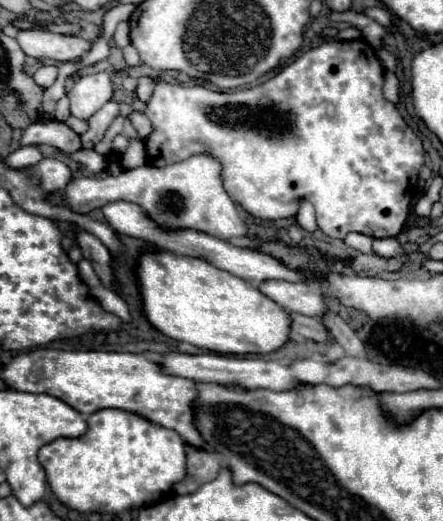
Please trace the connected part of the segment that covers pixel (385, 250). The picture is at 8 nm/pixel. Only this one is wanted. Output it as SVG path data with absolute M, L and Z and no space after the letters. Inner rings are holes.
M381 238L373 240L373 252L383 258L395 258L395 256L405 256L403 246L397 242L397 238Z

